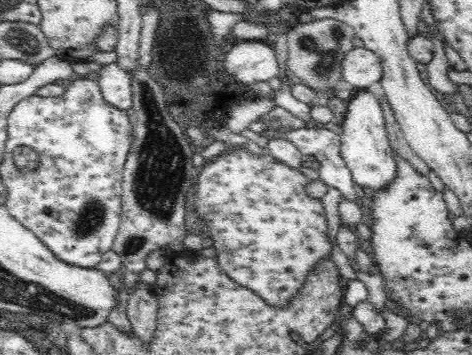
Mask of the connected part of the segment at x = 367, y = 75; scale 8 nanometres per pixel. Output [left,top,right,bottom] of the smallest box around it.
[341,47,383,91]

